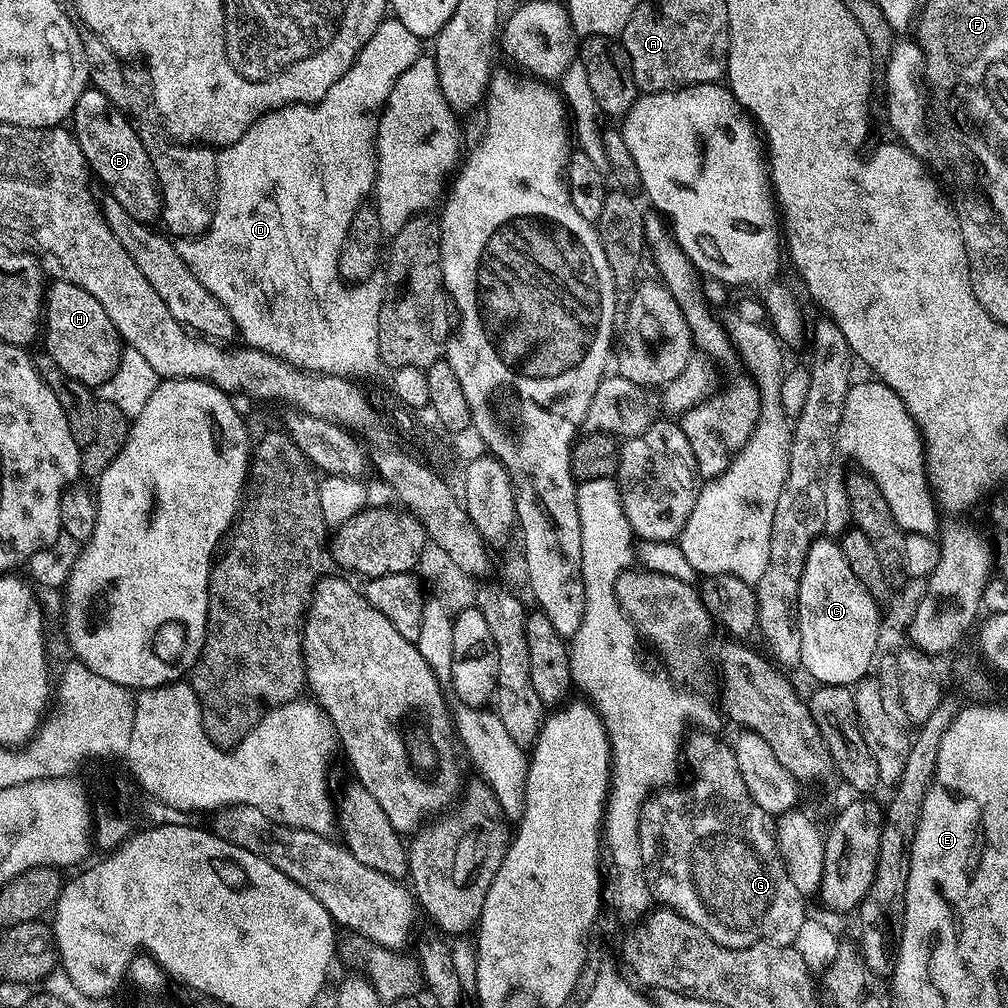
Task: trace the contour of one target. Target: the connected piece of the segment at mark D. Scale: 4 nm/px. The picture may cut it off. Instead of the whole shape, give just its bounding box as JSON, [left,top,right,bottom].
[175,18,458,375]

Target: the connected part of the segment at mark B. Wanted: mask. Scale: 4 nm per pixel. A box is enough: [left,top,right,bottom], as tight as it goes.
[70,86,160,222]

